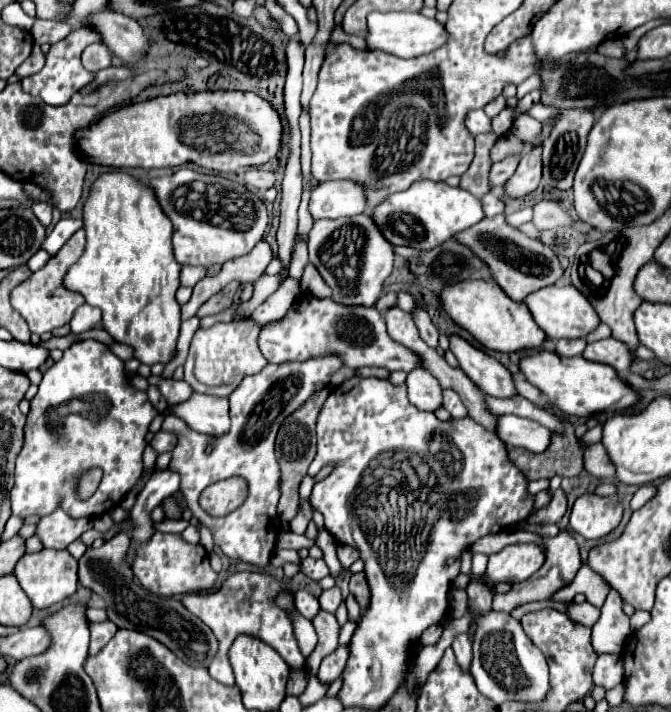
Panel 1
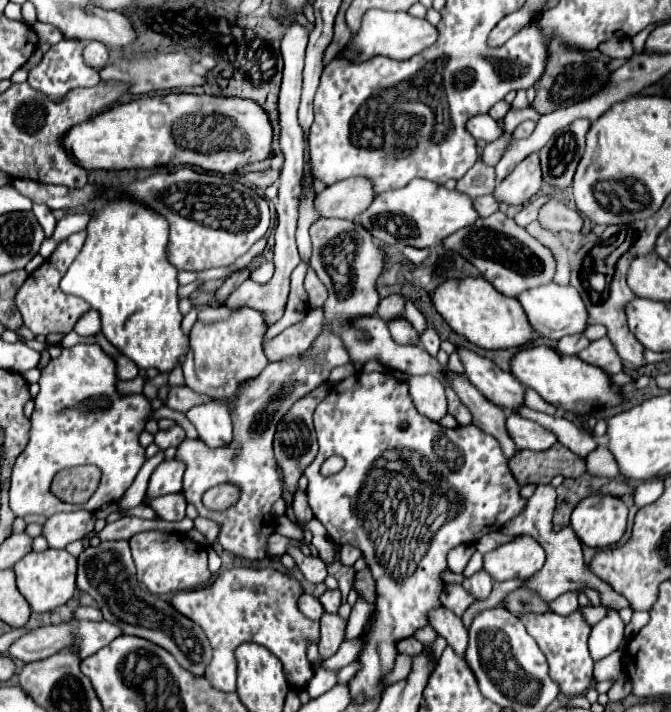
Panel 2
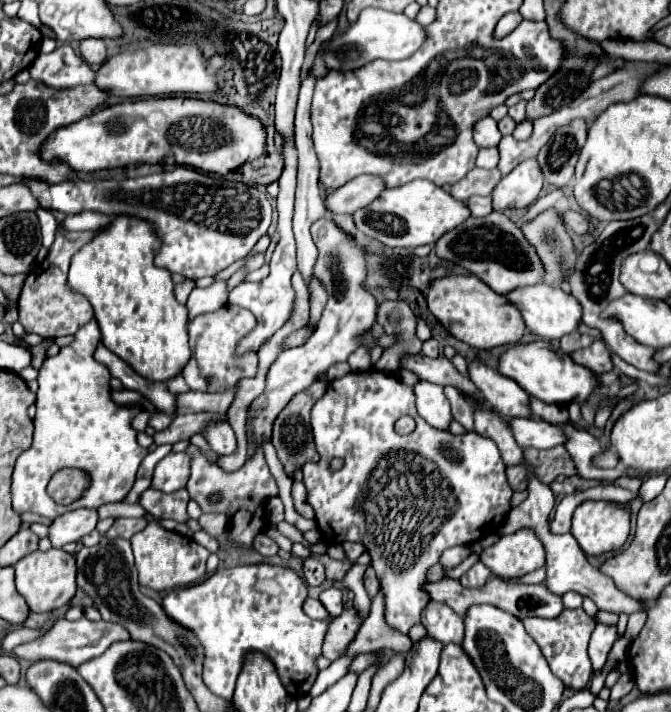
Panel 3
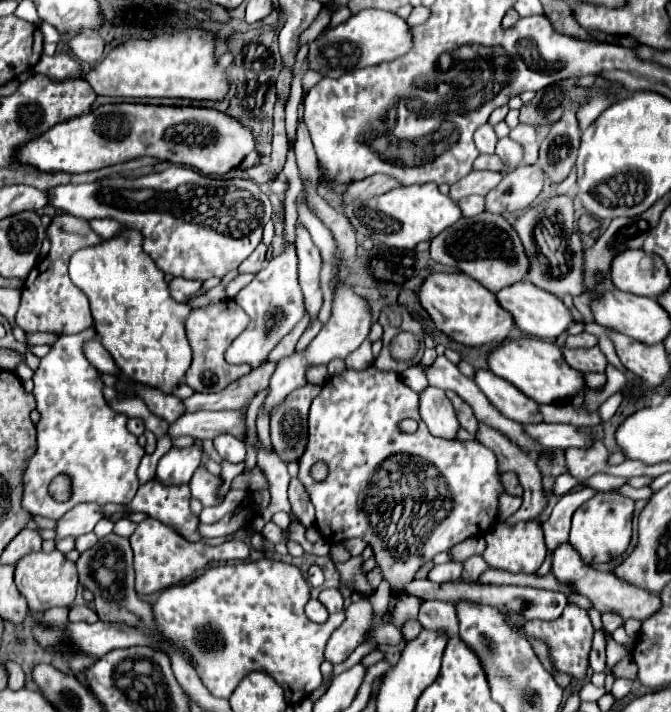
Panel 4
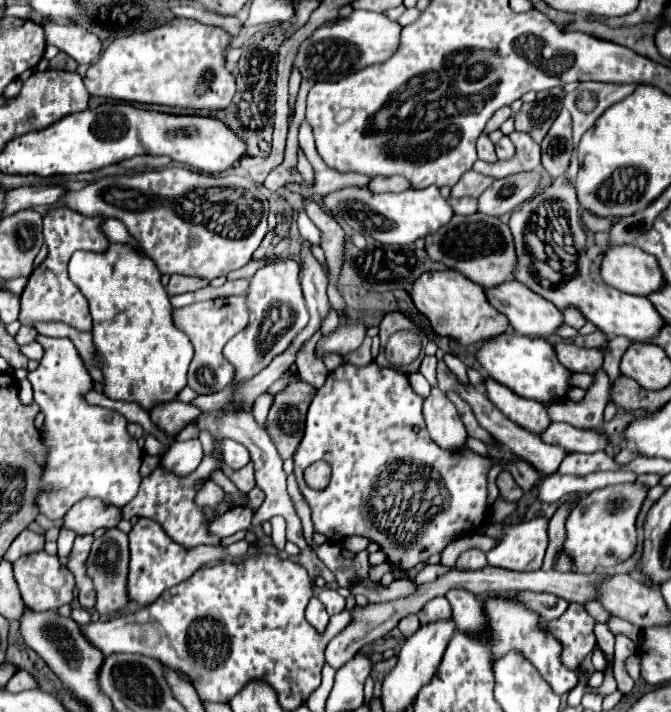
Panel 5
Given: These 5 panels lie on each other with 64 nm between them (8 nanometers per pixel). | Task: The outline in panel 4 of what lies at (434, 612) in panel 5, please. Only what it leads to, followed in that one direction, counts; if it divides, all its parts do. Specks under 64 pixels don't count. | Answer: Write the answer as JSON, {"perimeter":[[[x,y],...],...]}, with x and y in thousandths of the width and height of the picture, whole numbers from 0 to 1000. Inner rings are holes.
{"perimeter":[[[635,843],[626,851],[623,874],[638,885],[665,885],[668,893],[680,893],[680,857],[674,846]]]}

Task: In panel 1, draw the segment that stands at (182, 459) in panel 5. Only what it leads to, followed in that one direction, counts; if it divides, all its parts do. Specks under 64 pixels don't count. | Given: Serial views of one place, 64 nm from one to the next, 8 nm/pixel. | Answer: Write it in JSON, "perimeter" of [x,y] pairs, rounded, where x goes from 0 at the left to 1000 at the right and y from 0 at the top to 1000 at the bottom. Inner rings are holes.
{"perimeter":[[[244,657],[244,660],[230,660],[224,674],[218,677],[218,683],[212,685],[212,691],[206,694],[206,705],[203,711],[197,713],[194,725],[203,736],[200,747],[197,747],[197,767],[194,767],[194,787],[200,784],[200,770],[203,770],[203,761],[215,761],[224,756],[224,750],[230,750],[230,742],[227,742],[227,730],[224,730],[224,719],[227,713],[232,713],[244,699],[262,694],[268,685],[268,669],[265,663],[253,660],[253,657]]]}

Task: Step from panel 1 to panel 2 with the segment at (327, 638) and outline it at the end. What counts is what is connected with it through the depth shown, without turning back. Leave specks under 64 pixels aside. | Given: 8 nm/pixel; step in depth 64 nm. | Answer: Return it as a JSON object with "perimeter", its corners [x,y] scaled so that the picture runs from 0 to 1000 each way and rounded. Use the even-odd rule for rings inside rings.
{"perimeter":[[[483,862],[477,871],[477,902],[474,913],[480,924],[492,924],[504,916],[507,904],[516,899],[516,871],[504,862]]]}

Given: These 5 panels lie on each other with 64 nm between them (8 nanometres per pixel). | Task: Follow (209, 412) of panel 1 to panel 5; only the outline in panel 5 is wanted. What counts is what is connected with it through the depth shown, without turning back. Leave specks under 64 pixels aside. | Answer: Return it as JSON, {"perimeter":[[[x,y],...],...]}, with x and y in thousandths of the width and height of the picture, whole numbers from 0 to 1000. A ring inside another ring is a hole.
{"perimeter":[[[334,615],[331,618],[331,632],[334,632],[334,652],[349,657],[349,660],[358,660],[361,654],[367,654],[373,649],[370,632],[361,624],[349,621],[349,618]]]}

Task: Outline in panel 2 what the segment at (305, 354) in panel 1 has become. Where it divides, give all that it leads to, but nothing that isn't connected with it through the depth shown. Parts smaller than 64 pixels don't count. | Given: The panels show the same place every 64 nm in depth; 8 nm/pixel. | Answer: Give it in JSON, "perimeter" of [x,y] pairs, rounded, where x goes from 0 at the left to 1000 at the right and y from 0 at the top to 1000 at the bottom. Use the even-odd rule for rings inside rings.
{"perimeter":[[[459,435],[456,447],[447,455],[423,463],[417,472],[393,483],[393,497],[399,500],[402,508],[426,500],[453,497],[465,486],[471,469],[480,463],[480,449],[483,449],[480,435]],[[563,444],[528,449],[519,461],[504,461],[504,466],[507,466],[513,483],[519,486],[519,497],[522,497],[522,506],[525,508],[545,511],[548,506],[560,503],[563,508],[569,508],[572,514],[578,514],[584,520],[593,520],[593,522],[602,522],[602,525],[611,525],[611,528],[641,525],[641,528],[647,528],[653,534],[662,534],[662,522],[668,520],[650,503],[644,503],[629,486],[596,486],[596,483],[584,480],[581,466],[578,466],[572,449],[566,449]]]}

